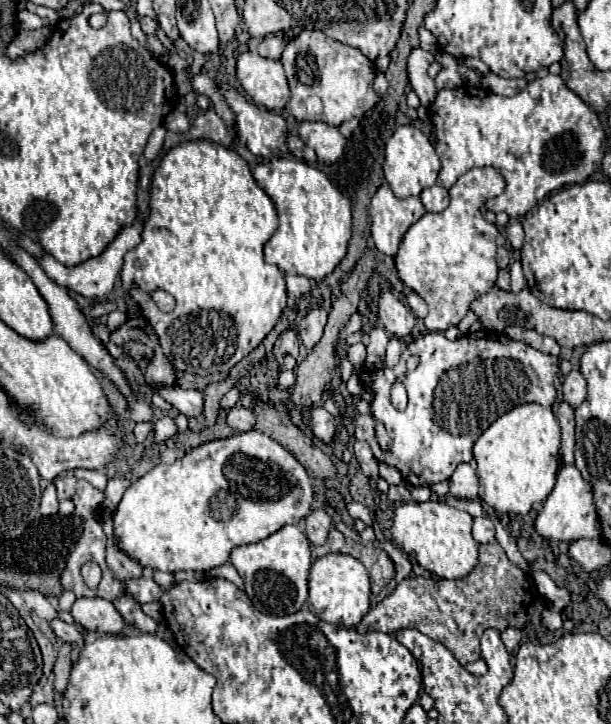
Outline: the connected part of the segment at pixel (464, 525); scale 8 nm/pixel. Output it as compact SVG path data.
M406 502L394 510L394 542L410 556L414 552L414 558L422 568L446 580L464 578L478 562L478 544L470 530L472 516L448 506L446 502Z

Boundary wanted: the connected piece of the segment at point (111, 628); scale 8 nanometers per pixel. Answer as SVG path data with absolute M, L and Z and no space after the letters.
M80 598L72 606L72 616L76 622L80 622L88 632L94 634L124 634L128 622L122 618L122 614L114 608L110 600L102 598Z

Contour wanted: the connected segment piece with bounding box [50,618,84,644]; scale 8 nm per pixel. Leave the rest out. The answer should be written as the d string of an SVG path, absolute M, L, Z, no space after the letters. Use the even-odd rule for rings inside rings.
M54 618L52 622L50 622L50 626L52 626L52 630L54 630L54 634L62 640L62 642L70 642L70 644L80 644L84 638L82 638L82 634L76 630L76 626L72 626L72 624L66 624L66 622L62 622L60 618Z

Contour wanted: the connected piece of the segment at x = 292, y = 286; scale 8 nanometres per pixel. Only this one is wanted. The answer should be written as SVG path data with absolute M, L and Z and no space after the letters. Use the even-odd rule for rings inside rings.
M286 274L286 290L290 298L302 298L308 296L312 290L312 284L308 278L304 276L294 276L294 274Z

